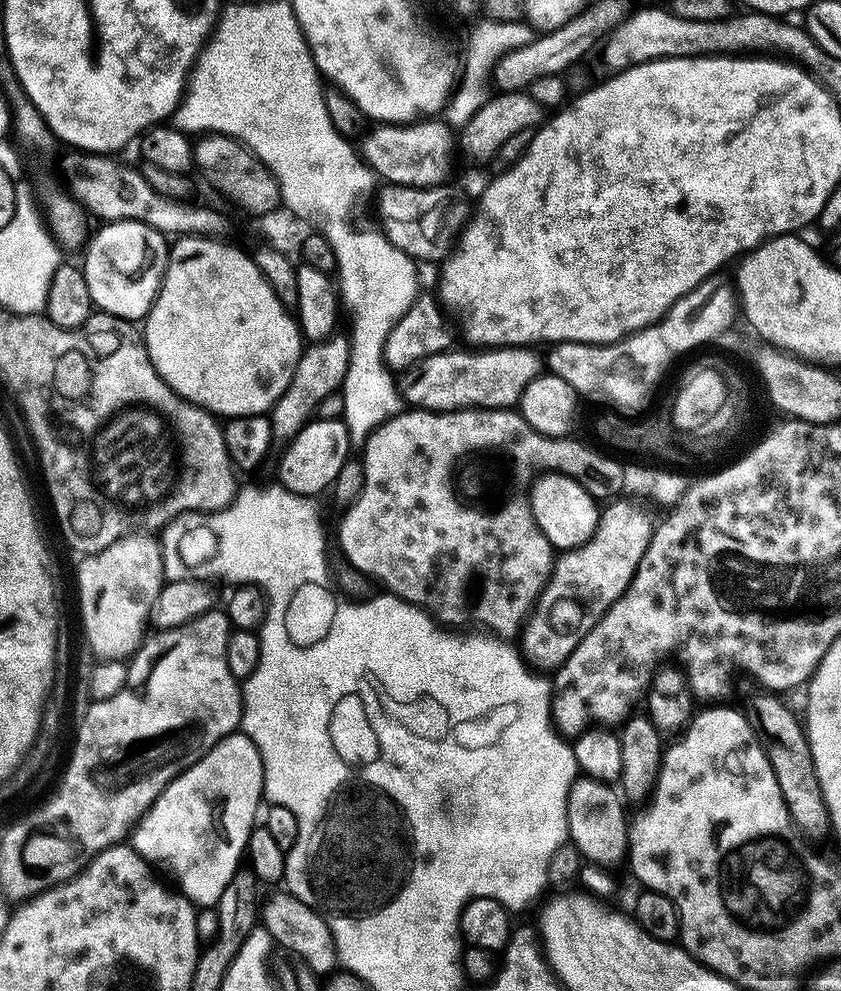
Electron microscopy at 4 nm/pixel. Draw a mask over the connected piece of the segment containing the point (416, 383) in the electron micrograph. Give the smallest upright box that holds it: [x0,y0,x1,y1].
[402,346,542,412]

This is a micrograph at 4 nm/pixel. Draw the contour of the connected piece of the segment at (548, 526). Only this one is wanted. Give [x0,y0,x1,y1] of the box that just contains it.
[530,472,601,550]

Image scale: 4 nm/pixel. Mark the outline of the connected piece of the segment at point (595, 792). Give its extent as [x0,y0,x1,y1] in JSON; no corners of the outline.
[568,775,630,870]

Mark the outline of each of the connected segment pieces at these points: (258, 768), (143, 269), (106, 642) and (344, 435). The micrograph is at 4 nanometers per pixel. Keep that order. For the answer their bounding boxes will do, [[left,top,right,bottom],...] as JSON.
[[130,730,264,909],[82,220,170,322],[74,538,166,661],[279,418,350,497]]

